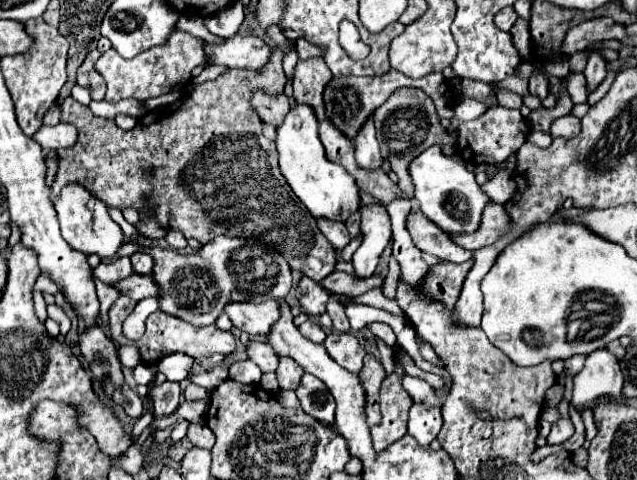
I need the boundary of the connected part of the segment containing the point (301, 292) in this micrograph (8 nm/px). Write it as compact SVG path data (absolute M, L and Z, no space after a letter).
M303 275L297 285L297 299L299 299L303 311L313 319L317 319L321 313L325 313L325 305L327 305L329 295L331 293L325 291L321 287L321 283L309 279L307 275Z

